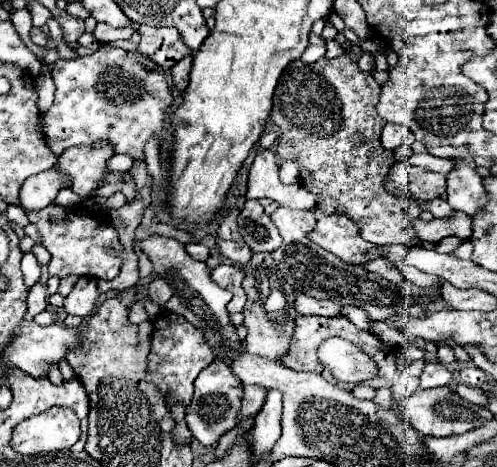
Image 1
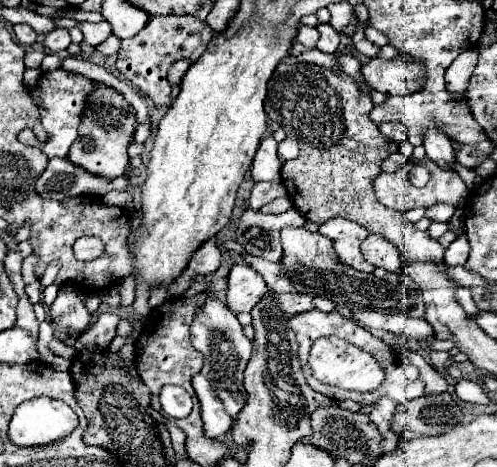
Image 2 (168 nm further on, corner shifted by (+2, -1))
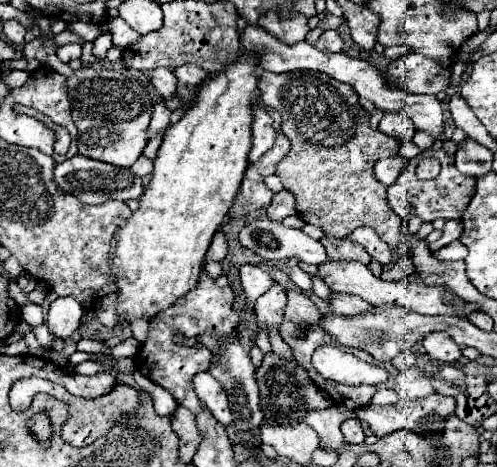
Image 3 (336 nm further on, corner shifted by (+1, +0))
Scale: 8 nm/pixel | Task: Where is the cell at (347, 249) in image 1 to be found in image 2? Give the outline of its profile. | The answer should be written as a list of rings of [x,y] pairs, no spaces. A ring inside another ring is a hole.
[[[336,217],[336,219],[322,223],[318,233],[326,235],[334,243],[334,249],[336,249],[338,257],[342,259],[342,263],[348,263],[350,267],[356,267],[358,271],[364,271],[364,273],[374,271],[374,265],[366,263],[366,259],[360,253],[360,243],[368,235],[366,229],[362,229],[360,225],[356,225],[348,219]]]

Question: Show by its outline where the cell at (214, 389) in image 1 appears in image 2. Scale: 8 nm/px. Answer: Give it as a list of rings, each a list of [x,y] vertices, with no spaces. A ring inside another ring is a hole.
[[[200,373],[192,377],[192,387],[194,387],[196,397],[200,401],[200,411],[202,411],[206,435],[212,439],[226,435],[232,429],[232,417],[224,411],[224,405],[218,399],[216,391],[210,387],[206,377]]]

